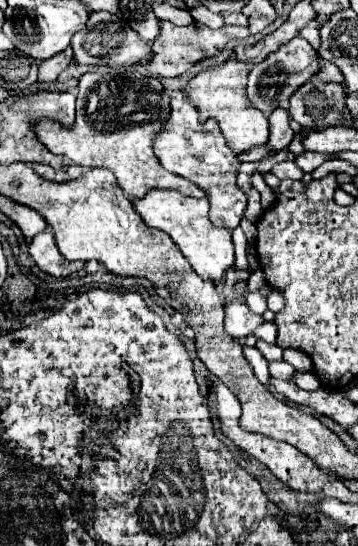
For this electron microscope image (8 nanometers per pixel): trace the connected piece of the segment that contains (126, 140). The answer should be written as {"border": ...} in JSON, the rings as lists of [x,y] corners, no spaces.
{"border":[[[126,71],[120,75],[84,73],[78,83],[74,125],[64,127],[56,121],[40,119],[34,123],[34,133],[48,151],[64,155],[74,165],[110,169],[130,199],[144,197],[152,189],[176,189],[188,197],[206,197],[206,193],[200,187],[194,187],[188,179],[166,171],[150,147],[150,139],[162,129],[168,115],[170,97],[158,79],[144,77],[138,71]]]}

